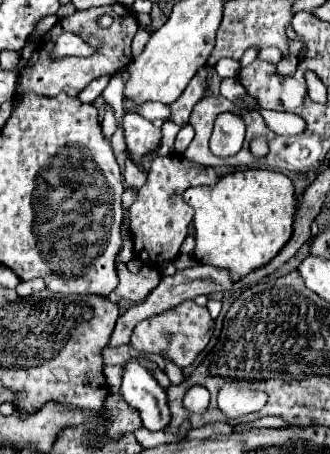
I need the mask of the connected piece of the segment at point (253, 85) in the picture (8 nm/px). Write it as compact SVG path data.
M253 61L251 65L243 67L237 75L239 83L247 89L247 93L257 99L263 109L273 109L273 111L283 111L283 105L279 101L279 91L281 91L281 75L277 73L275 65L265 63L265 61Z

